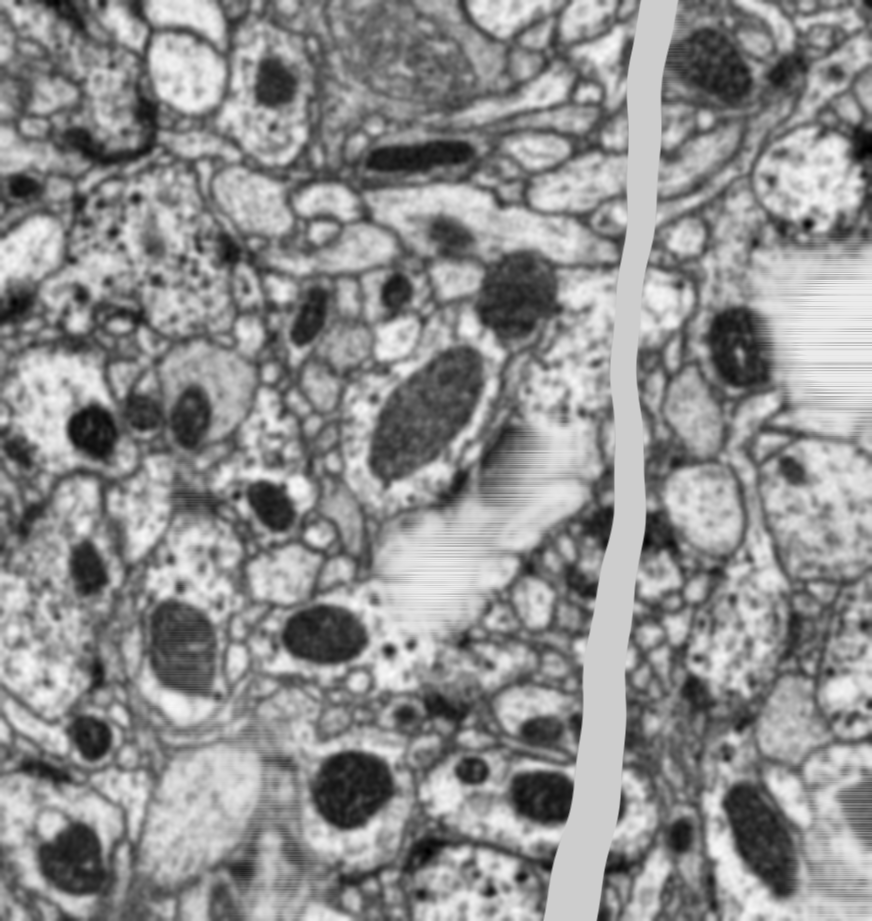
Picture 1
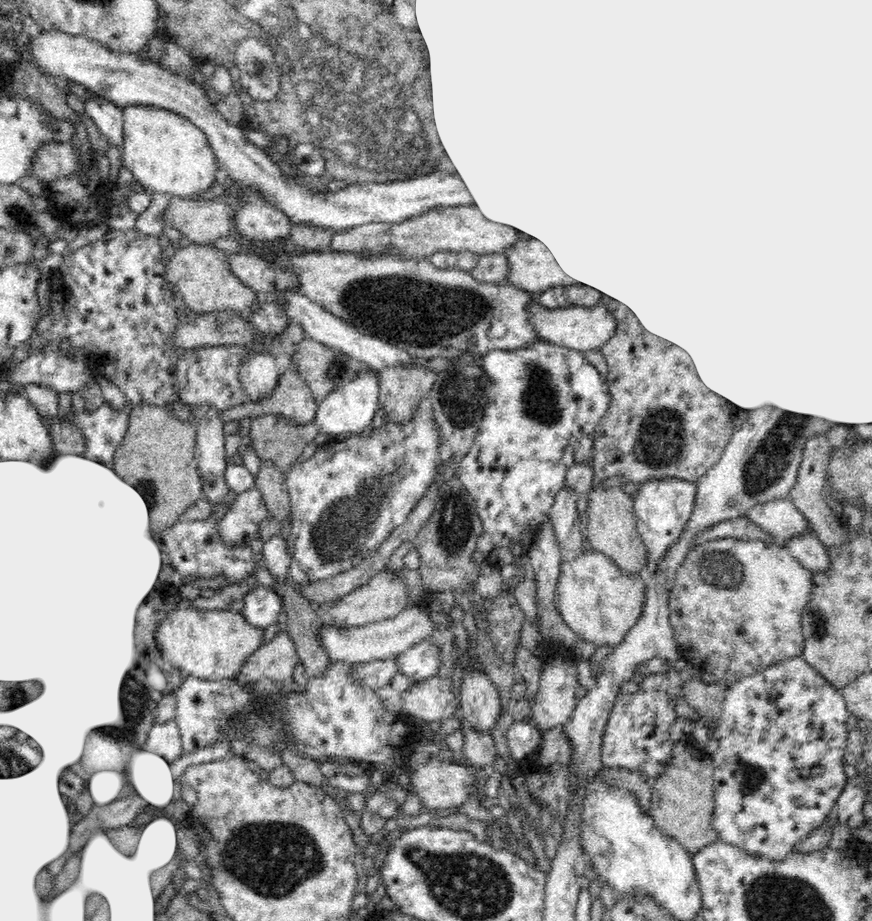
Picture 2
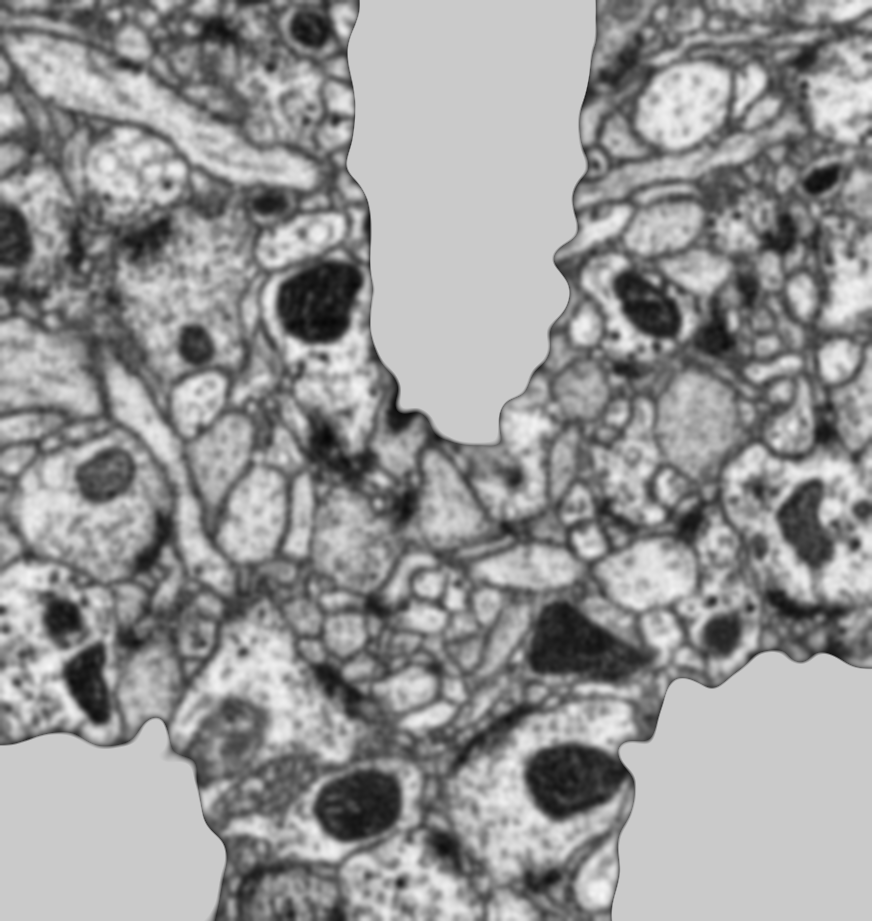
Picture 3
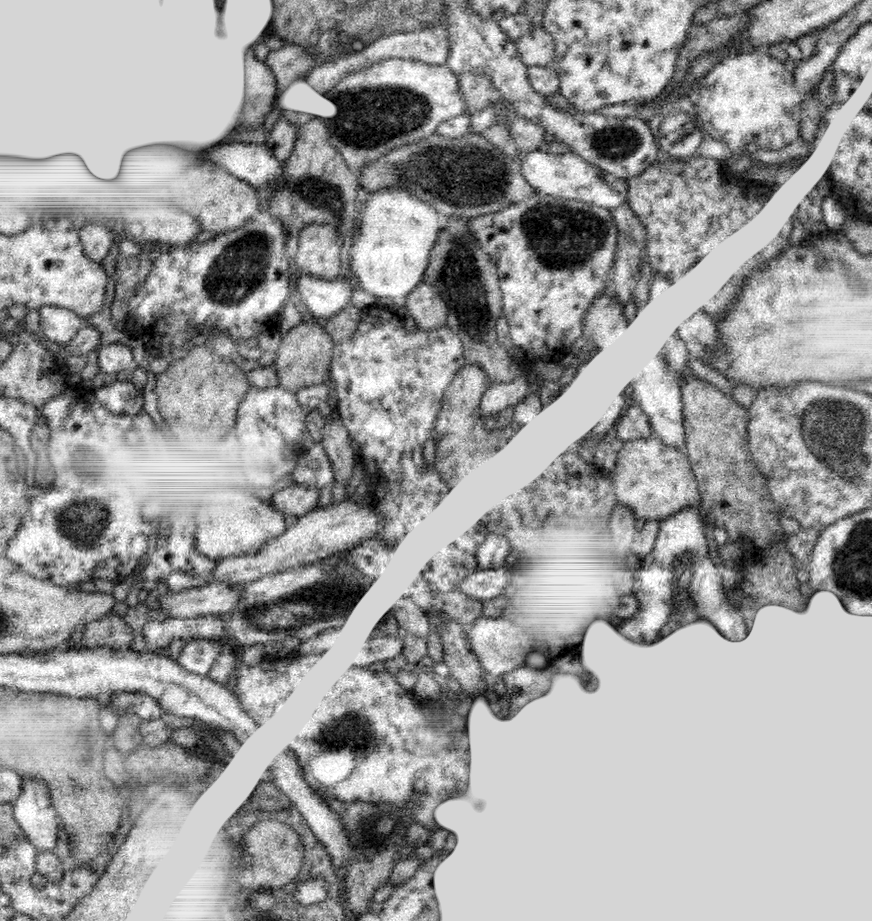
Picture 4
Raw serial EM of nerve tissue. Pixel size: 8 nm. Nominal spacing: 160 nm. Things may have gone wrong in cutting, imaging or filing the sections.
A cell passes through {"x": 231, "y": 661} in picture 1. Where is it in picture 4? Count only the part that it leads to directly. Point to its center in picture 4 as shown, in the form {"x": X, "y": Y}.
{"x": 197, "y": 655}

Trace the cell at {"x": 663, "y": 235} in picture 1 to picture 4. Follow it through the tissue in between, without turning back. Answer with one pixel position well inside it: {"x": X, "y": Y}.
{"x": 567, "y": 177}

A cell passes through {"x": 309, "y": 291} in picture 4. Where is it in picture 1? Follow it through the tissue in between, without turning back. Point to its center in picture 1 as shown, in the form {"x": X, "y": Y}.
{"x": 281, "y": 291}

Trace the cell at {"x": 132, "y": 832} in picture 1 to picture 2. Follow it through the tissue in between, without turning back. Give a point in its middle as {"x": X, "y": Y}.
{"x": 104, "y": 816}

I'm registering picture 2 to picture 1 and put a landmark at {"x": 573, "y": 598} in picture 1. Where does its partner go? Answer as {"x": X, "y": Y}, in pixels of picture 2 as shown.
{"x": 508, "y": 681}

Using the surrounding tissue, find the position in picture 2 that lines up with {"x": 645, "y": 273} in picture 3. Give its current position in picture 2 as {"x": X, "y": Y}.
{"x": 216, "y": 340}

